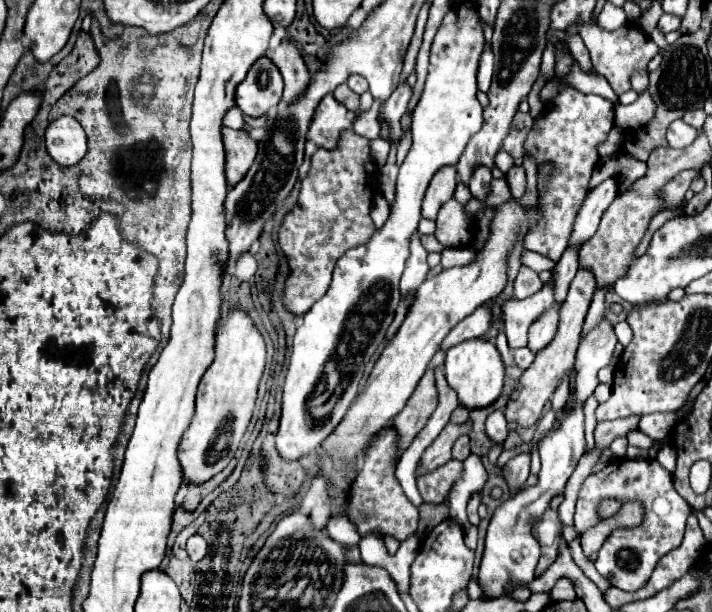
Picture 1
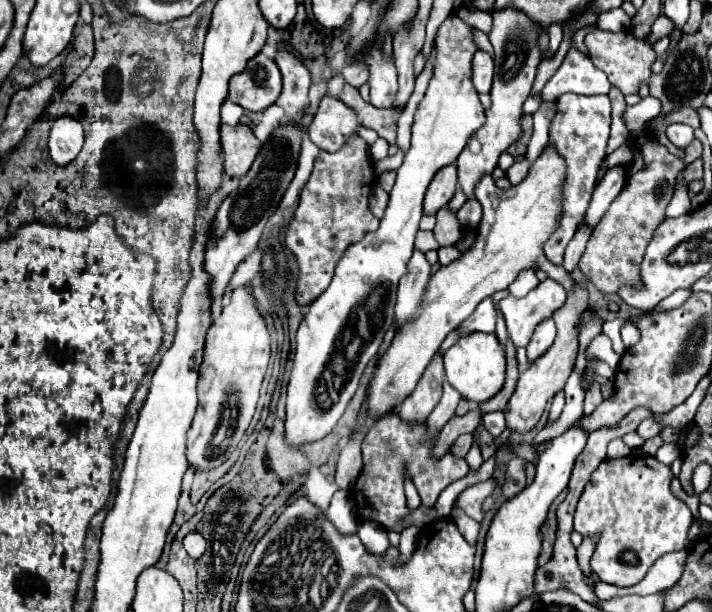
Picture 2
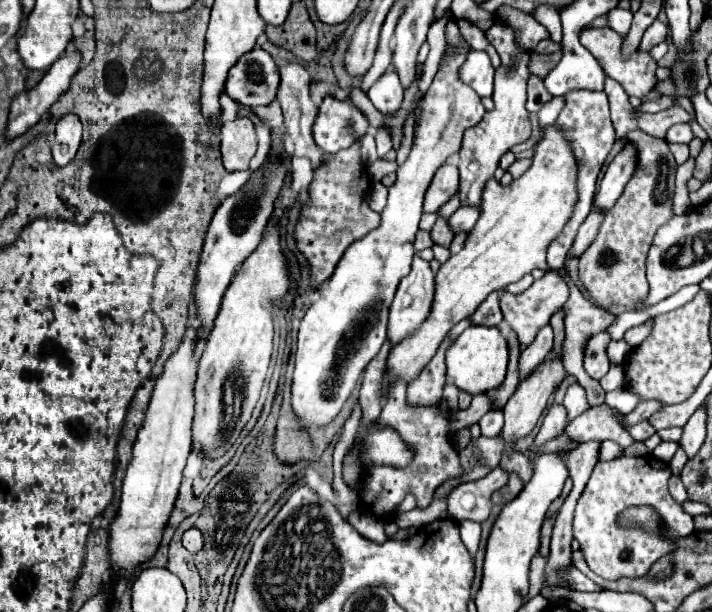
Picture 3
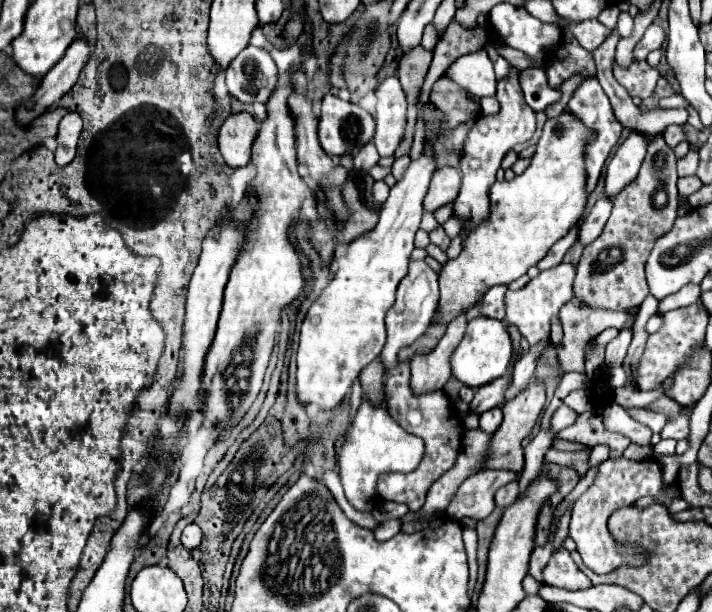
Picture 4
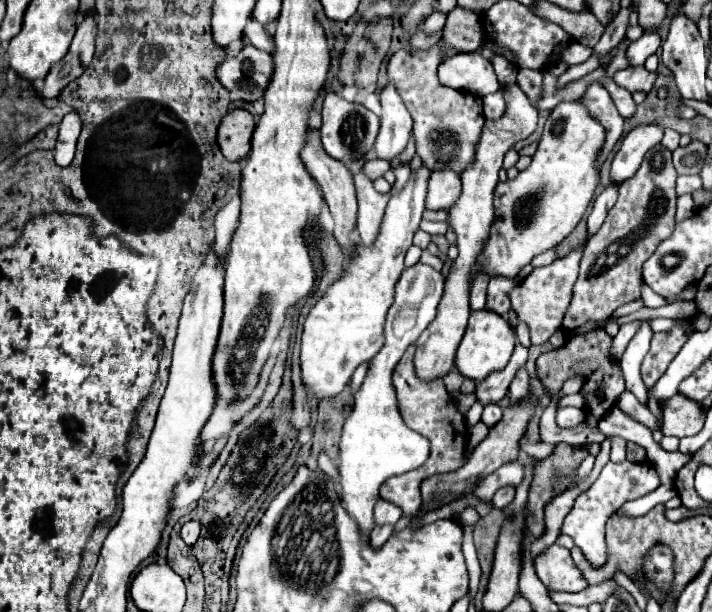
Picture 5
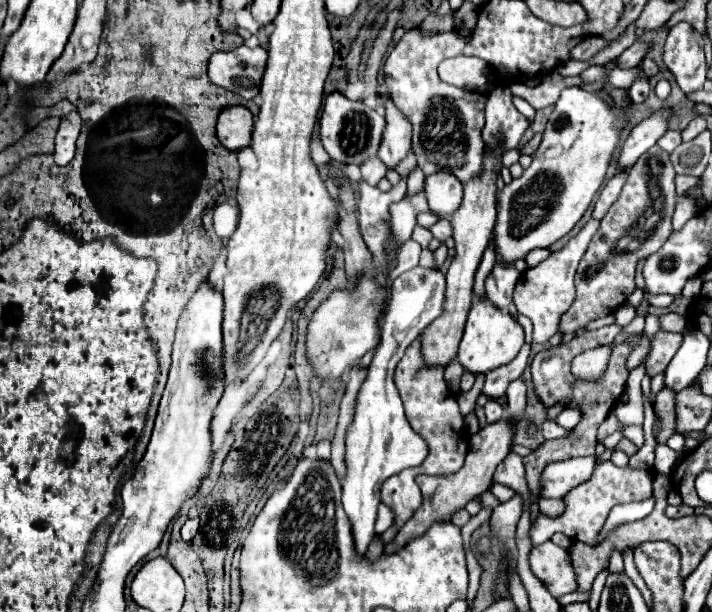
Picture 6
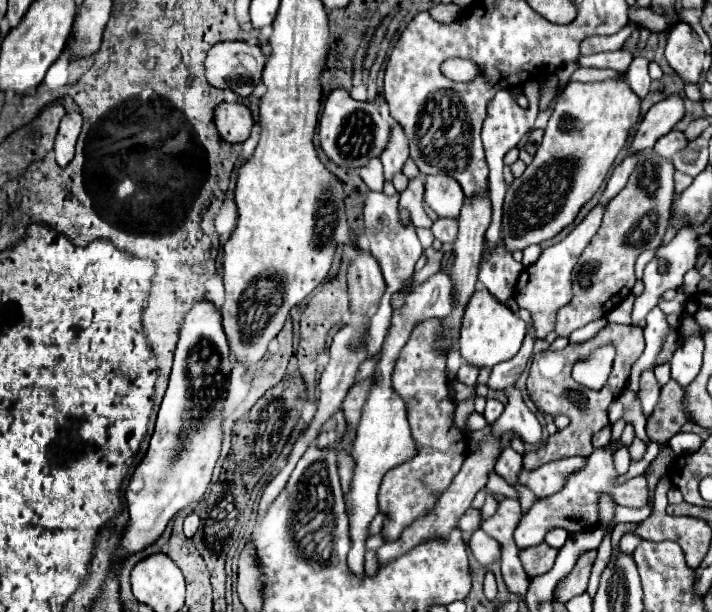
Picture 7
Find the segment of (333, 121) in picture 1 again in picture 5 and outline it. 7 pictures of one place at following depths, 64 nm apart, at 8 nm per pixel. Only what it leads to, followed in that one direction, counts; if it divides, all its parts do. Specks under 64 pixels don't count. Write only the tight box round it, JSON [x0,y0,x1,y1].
[320,92,380,164]

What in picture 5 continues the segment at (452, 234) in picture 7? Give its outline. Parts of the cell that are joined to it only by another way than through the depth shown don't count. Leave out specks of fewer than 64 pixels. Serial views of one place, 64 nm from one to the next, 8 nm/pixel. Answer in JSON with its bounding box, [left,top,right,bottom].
[420,220,448,234]

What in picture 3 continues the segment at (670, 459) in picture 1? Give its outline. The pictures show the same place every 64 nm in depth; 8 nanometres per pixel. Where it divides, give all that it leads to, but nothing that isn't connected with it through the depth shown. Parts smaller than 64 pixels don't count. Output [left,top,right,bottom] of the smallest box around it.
[654,442,678,462]

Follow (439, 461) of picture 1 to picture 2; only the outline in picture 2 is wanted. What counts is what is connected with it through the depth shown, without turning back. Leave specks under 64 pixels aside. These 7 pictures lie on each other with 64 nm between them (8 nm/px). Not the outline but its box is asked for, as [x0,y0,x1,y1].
[432,410,480,458]

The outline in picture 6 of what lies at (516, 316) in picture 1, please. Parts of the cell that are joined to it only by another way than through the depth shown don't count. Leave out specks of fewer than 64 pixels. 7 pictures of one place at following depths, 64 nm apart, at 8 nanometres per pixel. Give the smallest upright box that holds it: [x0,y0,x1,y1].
[514,220,600,344]

